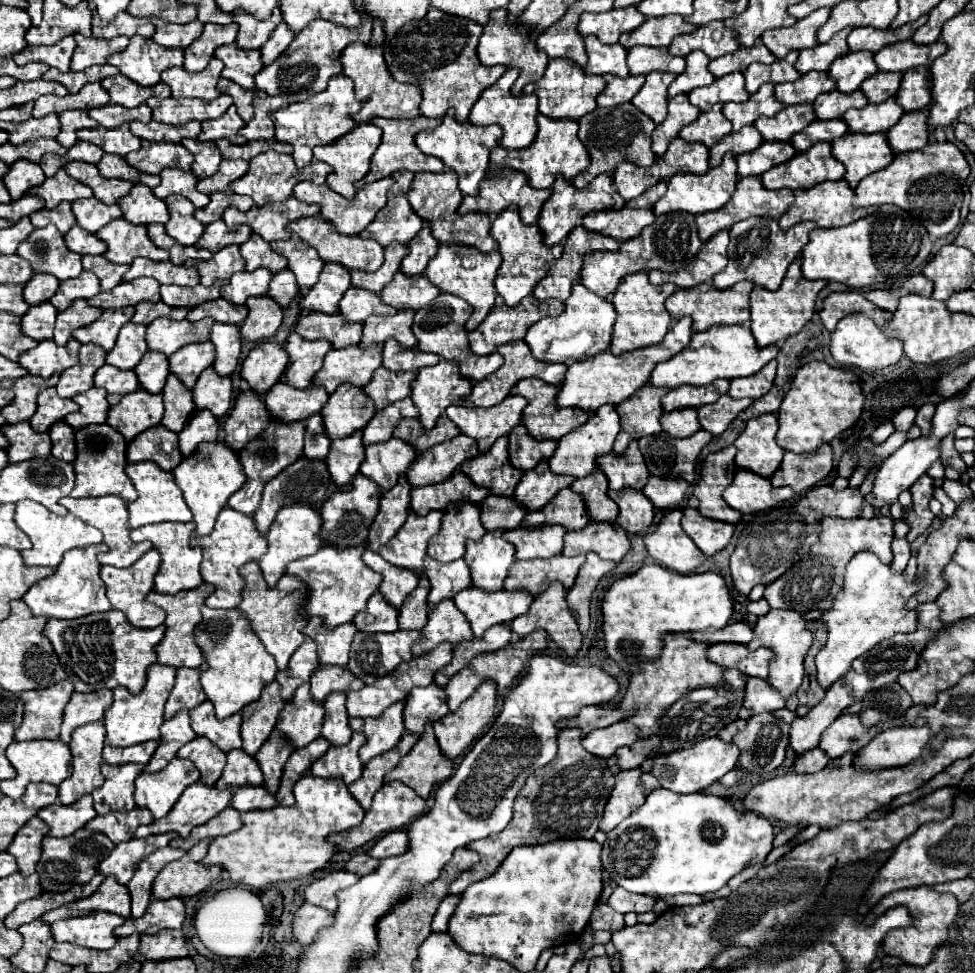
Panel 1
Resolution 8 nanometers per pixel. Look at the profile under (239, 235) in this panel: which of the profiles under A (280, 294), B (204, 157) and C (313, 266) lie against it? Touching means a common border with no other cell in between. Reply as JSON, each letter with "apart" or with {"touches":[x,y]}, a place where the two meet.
{"A":"apart","B":"apart","C":"apart"}

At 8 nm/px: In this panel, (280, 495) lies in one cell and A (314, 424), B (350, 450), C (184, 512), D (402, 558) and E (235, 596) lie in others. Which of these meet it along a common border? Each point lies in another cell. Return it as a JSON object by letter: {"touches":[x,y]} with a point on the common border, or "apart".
{"A":{"touches":[313,458]},"B":{"touches":[328,468]},"C":"apart","D":"apart","E":{"touches":[256,527]}}

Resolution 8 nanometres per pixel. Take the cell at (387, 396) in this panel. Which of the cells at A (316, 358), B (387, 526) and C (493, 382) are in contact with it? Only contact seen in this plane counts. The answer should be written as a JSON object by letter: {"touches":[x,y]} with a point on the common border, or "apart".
{"A":"apart","B":"apart","C":"apart"}

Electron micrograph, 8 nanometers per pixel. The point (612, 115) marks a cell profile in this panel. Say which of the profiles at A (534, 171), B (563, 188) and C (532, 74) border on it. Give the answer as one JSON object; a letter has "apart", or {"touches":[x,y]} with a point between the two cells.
{"A":{"touches":[586,150]},"B":{"touches":[590,181]},"C":"apart"}

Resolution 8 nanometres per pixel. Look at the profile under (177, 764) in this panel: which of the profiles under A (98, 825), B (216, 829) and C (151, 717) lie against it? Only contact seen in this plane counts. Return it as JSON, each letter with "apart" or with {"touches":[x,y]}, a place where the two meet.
{"A":{"touches":[147,809]},"B":"apart","C":"apart"}

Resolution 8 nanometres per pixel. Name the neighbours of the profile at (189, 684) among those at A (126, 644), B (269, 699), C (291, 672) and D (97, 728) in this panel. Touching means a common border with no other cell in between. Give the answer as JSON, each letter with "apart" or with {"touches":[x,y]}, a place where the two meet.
{"A":"apart","B":"apart","C":"apart","D":"apart"}

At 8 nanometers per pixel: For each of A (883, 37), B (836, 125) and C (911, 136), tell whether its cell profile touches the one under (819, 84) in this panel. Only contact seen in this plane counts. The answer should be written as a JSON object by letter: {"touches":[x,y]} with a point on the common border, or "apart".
{"A":"apart","B":"apart","C":"apart"}

